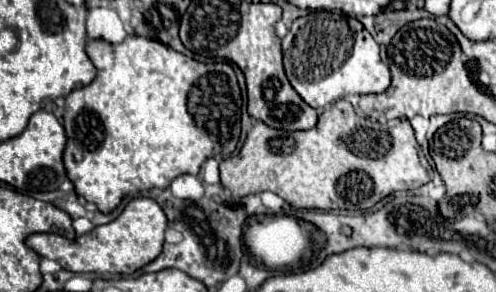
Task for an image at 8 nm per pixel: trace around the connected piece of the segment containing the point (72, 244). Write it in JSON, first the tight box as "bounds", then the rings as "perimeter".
{"bounds":[25,197,167,275],"perimeter":[[[149,197],[131,199],[121,215],[111,223],[93,227],[89,233],[71,239],[65,239],[57,233],[33,233],[25,239],[37,255],[57,261],[63,269],[73,273],[111,273],[111,275],[129,275],[161,253],[163,233],[167,229],[167,217],[163,209]]]}

